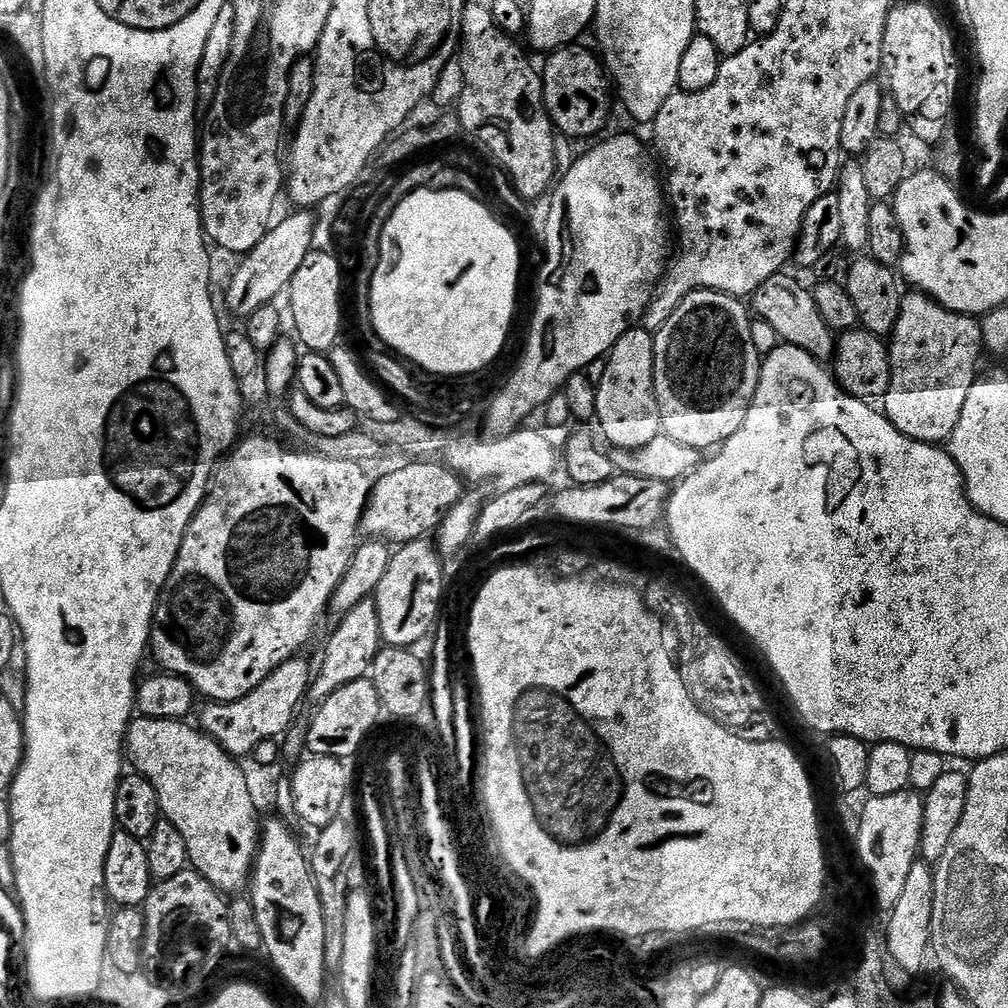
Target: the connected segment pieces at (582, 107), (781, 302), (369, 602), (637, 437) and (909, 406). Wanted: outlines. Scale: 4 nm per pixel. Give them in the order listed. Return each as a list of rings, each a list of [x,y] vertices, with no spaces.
[[[569,46],[567,48],[560,48],[557,50],[557,52],[551,53],[551,55],[549,55],[547,59],[545,59],[548,61],[545,62],[544,68],[542,64],[542,79],[544,81],[544,105],[546,106],[546,110],[548,111],[549,118],[552,119],[553,129],[555,129],[555,131],[559,133],[561,137],[596,136],[608,124],[608,88],[610,92],[610,84],[609,84],[609,81],[606,79],[606,72],[605,72],[605,69],[602,67],[601,57],[597,55],[597,53],[593,51],[593,49],[592,49],[592,52],[593,52],[592,53],[590,49],[580,48],[580,47],[581,46]]]
[[[788,274],[772,276],[762,282],[762,286],[758,286],[758,290],[750,297],[750,308],[759,319],[765,320],[770,326],[774,326],[774,330],[778,330],[783,343],[798,346],[821,362],[831,361],[835,357],[837,337],[826,326],[822,314],[818,314],[818,306],[811,291],[807,287],[804,289],[798,281],[791,280]]]
[[[366,597],[356,604],[350,612],[341,617],[338,628],[333,632],[327,646],[322,664],[316,670],[310,683],[309,697],[321,701],[334,691],[352,681],[365,679],[371,671],[374,658],[382,647],[380,612],[373,597]]]
[[[643,326],[629,327],[618,338],[618,342],[612,345],[611,352],[606,356],[606,374],[602,374],[602,382],[596,385],[596,419],[600,424],[599,435],[612,443],[613,449],[617,448],[641,448],[646,446],[654,437],[661,435],[660,415],[658,414],[658,402],[654,394],[654,336]]]
[[[919,290],[909,293],[900,297],[898,322],[888,344],[892,373],[888,392],[882,397],[882,411],[902,435],[940,446],[951,440],[966,394],[978,379],[976,367],[980,352],[985,351],[984,330],[975,316],[951,312]]]

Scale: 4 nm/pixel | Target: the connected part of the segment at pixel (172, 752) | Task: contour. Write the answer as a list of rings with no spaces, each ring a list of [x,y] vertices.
[[[138,716],[133,719],[128,728],[126,737],[126,756],[129,763],[134,764],[135,773],[147,778],[152,786],[154,786],[159,798],[160,812],[163,819],[171,822],[186,840],[187,856],[191,867],[195,871],[202,873],[205,878],[219,890],[221,894],[229,894],[228,892],[236,892],[232,894],[240,894],[240,892],[249,887],[250,877],[252,874],[253,863],[255,861],[256,851],[259,848],[259,833],[260,833],[260,812],[254,806],[252,797],[248,790],[246,772],[244,768],[240,768],[241,764],[229,752],[223,749],[222,745],[216,741],[209,733],[202,733],[194,727],[188,725],[184,720],[170,720],[170,719],[152,719],[143,716]]]

